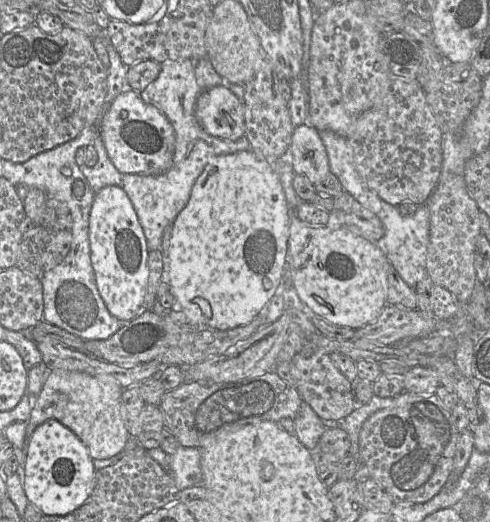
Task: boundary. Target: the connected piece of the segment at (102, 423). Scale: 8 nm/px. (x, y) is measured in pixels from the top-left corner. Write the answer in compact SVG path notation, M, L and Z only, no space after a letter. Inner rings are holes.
M49 370L26 422L27 440L37 426L49 419L55 419L77 435L93 460L117 455L130 438L123 419L122 391L123 388L110 376Z

